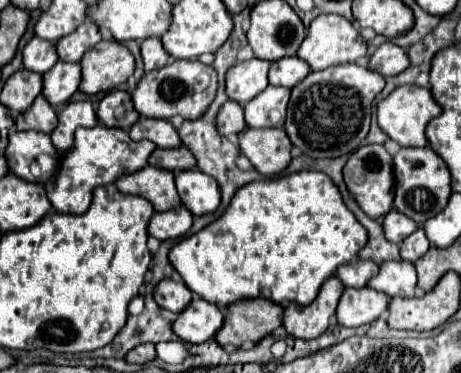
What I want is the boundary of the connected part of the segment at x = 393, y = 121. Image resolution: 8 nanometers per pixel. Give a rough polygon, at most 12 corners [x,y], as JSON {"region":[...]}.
{"region":[[399,86],[377,104],[381,130],[403,148],[429,146],[443,108],[431,90]]}

